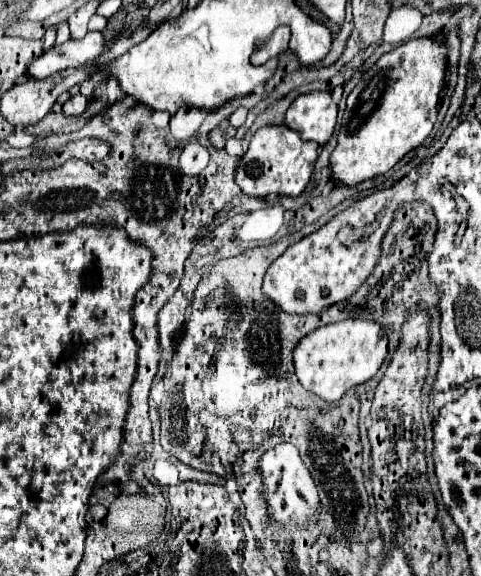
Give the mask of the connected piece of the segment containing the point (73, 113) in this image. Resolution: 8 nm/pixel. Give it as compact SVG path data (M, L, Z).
M78 93L78 95L70 97L70 99L64 103L64 115L68 115L68 117L78 117L78 115L82 115L82 113L86 111L86 107L88 107L88 99Z

